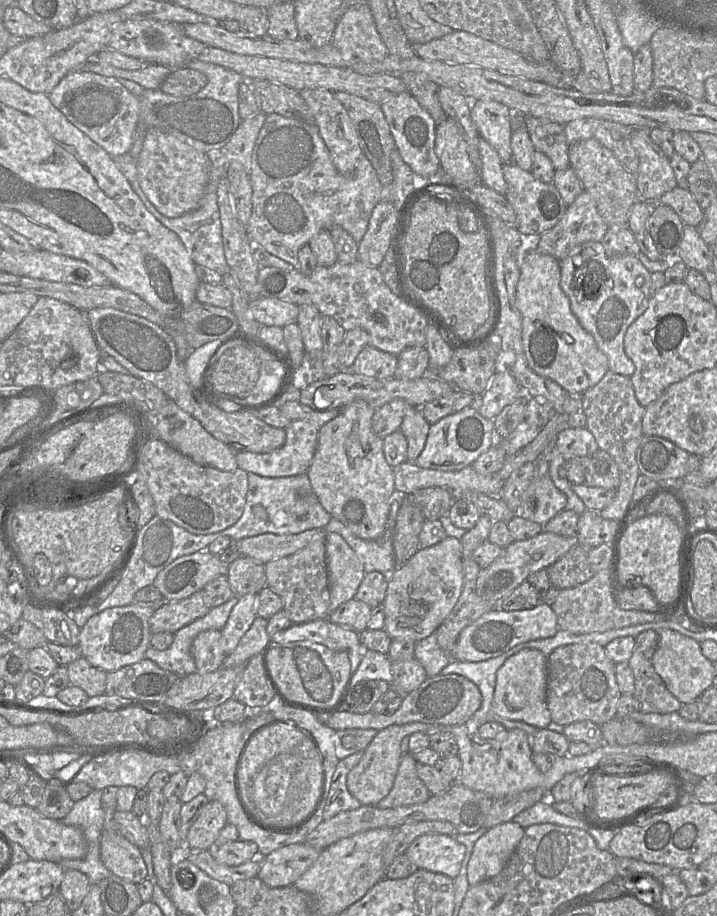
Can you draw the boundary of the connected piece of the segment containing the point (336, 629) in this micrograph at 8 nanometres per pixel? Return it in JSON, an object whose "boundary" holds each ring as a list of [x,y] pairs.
{"boundary":[[[328,618],[292,624],[271,637],[271,642],[280,643],[303,640],[323,644],[335,651],[347,652],[351,662],[351,676],[356,672],[364,653],[368,650],[361,644],[359,632],[334,624]]]}

